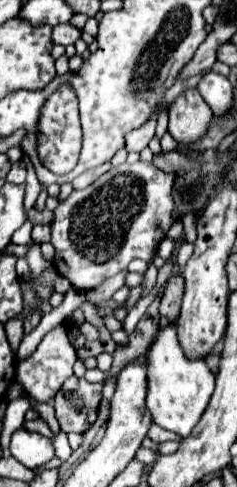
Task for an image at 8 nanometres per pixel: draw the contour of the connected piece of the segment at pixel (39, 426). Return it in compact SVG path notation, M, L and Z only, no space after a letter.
M37 418L32 421L24 421L22 427L32 432L38 432L48 437L50 440L53 440L54 434L49 429L49 426L46 423L46 421L43 420L42 418Z

